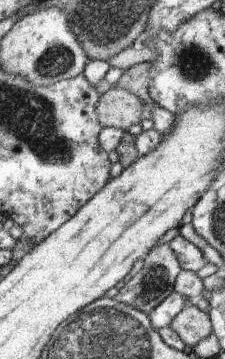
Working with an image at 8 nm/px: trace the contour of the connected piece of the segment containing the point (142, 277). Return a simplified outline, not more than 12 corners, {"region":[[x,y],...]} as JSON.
{"region":[[164,242],[116,299],[151,314],[175,292],[179,254]]}

